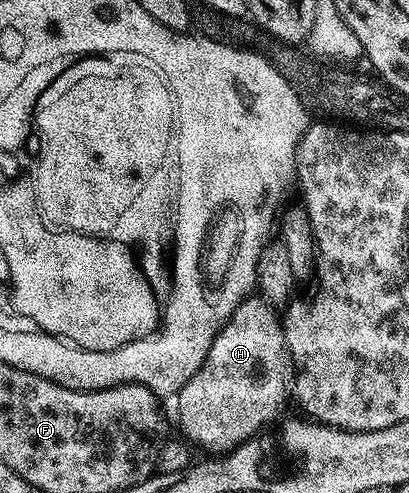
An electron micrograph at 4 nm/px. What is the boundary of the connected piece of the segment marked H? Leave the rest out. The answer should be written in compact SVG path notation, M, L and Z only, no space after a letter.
M246 297L230 319L218 331L202 367L175 394L176 417L180 420L180 429L193 446L197 445L208 455L223 455L236 449L243 441L267 430L268 425L290 401L290 386L294 381L292 356L288 353L288 344L284 338L282 317L263 297Z

